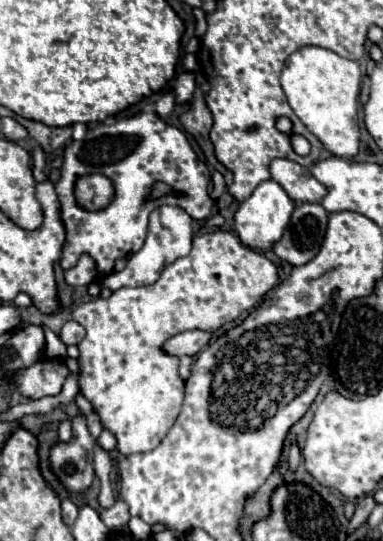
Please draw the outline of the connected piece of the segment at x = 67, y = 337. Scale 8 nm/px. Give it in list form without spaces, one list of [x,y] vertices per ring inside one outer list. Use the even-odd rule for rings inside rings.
[[[69,320],[63,328],[61,328],[61,340],[69,346],[69,344],[79,344],[85,338],[85,328],[81,324],[77,324],[75,320]]]

